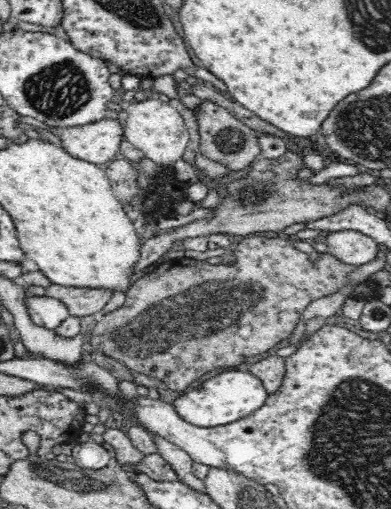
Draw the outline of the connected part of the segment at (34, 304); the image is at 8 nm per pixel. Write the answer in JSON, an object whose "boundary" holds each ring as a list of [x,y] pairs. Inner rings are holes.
{"boundary":[[[26,292],[23,305],[31,321],[39,327],[54,330],[70,316],[67,306],[58,299],[47,296],[35,296]]]}

